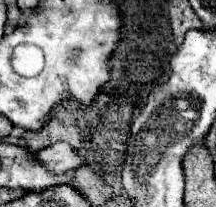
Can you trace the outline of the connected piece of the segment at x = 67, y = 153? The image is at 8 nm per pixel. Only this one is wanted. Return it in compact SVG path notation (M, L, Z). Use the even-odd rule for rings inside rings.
M56 142L54 146L48 146L46 150L40 150L38 160L48 166L52 172L68 172L68 170L78 170L80 166L88 164L86 156L78 154L70 144L66 142Z

